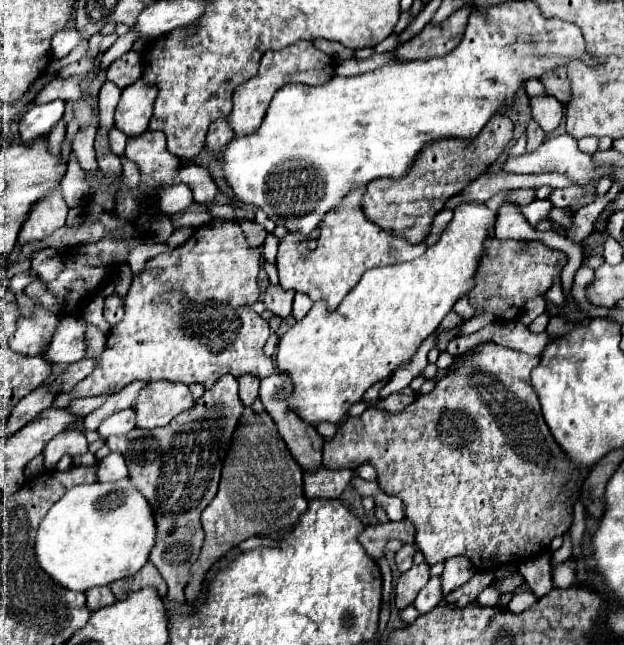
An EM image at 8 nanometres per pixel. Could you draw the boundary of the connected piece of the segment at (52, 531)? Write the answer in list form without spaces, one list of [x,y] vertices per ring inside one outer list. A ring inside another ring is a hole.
[[[129,478],[113,484],[79,484],[65,492],[37,532],[39,566],[69,590],[85,592],[139,572],[155,546],[157,526],[147,498]]]

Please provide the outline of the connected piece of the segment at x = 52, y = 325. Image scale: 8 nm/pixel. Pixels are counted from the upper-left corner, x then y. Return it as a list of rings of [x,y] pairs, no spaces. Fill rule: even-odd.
[[[35,304],[35,316],[33,318],[19,316],[17,332],[11,338],[11,348],[15,352],[27,354],[27,356],[41,354],[43,346],[49,344],[61,318],[63,318],[61,314],[51,314],[43,306]]]

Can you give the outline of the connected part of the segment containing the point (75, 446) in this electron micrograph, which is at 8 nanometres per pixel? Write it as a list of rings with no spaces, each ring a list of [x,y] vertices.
[[[69,428],[45,444],[45,470],[53,470],[59,462],[59,458],[65,454],[75,456],[75,454],[83,454],[83,452],[87,452],[85,434],[77,428]]]

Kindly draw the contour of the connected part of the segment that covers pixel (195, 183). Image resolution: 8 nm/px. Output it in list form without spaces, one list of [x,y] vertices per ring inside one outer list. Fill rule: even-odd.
[[[199,164],[183,166],[179,172],[179,180],[193,190],[193,198],[197,204],[213,202],[213,198],[217,194],[217,186],[207,168],[203,168]]]

